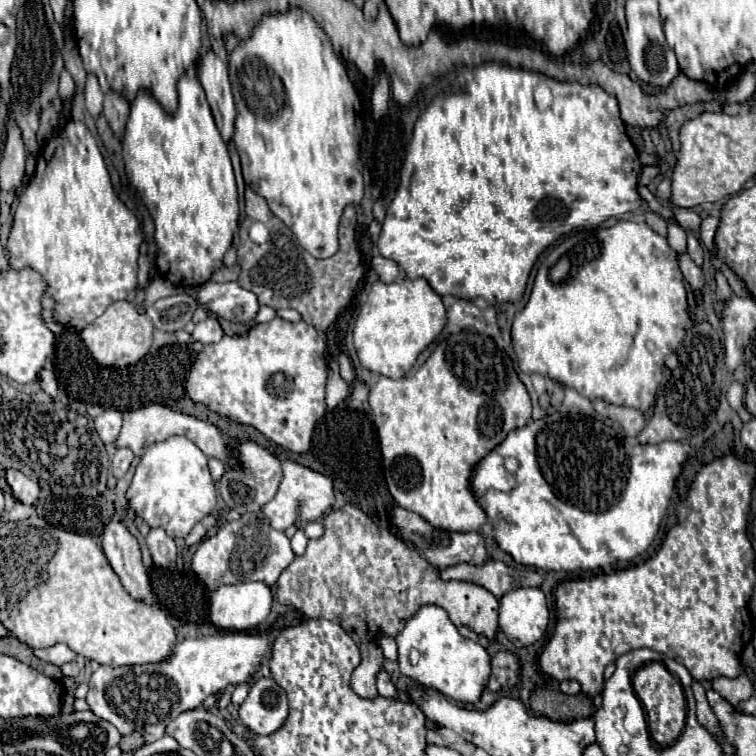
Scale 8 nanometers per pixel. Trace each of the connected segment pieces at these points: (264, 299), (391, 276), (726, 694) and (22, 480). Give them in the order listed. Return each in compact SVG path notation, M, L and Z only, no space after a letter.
M245 188L245 230L253 222L263 222L269 230L269 244L259 246L255 242L245 242L237 250L237 264L241 266L239 284L257 294L261 306L273 308L295 308L301 312L307 324L313 324L317 330L327 330L337 316L347 308L357 288L357 282L363 278L365 270L361 266L361 256L355 242L355 206L347 206L339 224L339 252L331 258L317 260L307 254L295 240L293 232L269 210L265 198Z
M377 254L377 256L373 256L371 264L373 264L373 268L377 270L377 274L379 274L379 280L381 280L381 282L389 284L389 282L395 282L395 280L399 278L399 266L397 266L393 260L383 258L383 256L379 256L379 254Z
M741 672L739 678L735 680L713 680L711 684L713 684L713 690L719 692L733 706L751 698L753 694L753 682L749 680L747 672Z
M7 470L7 484L15 496L15 500L23 502L23 504L33 504L39 498L39 484L29 480L27 476L23 476L17 470Z

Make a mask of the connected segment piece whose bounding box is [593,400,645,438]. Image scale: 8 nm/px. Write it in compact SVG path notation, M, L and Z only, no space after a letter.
M595 400L593 406L595 406L595 410L597 410L599 414L603 414L603 416L611 418L613 422L621 424L623 430L625 430L625 434L627 434L629 438L635 438L635 436L643 430L643 426L645 426L643 414L641 414L639 410L635 410L635 408L613 406L613 404L605 404L603 400Z

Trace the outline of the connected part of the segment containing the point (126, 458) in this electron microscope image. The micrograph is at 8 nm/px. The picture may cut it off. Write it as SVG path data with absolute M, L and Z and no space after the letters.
M121 448L121 450L115 452L115 456L113 456L113 476L115 476L117 480L123 478L123 474L127 472L131 460L133 460L133 452L131 452L131 450Z

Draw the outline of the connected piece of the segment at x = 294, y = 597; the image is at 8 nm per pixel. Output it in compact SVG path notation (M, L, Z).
M345 504L343 508L331 510L323 518L323 536L309 540L305 556L295 558L279 576L275 598L279 604L291 604L295 610L303 612L309 618L325 618L337 622L361 648L361 664L355 668L351 676L351 688L355 694L363 698L377 696L377 674L383 666L383 652L379 646L379 634L395 638L401 630L405 620L415 616L421 606L435 604L447 610L451 622L455 626L467 624L477 634L485 634L487 638L495 638L499 628L499 602L491 592L477 584L469 582L455 582L455 580L441 580L439 570L429 564L423 556L419 556L413 548L405 546L399 538L395 538L387 528L377 526L367 514L363 514L357 506Z

